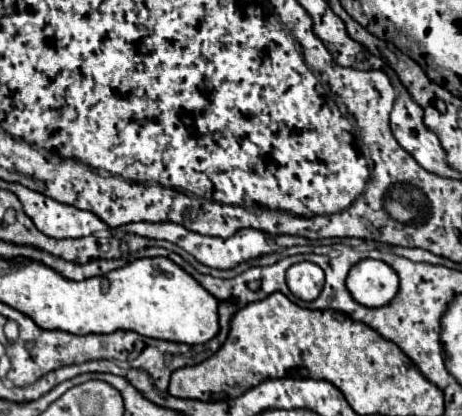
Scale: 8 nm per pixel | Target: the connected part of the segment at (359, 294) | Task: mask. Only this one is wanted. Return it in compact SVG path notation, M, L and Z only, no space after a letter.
M367 258L351 268L345 286L359 304L379 308L395 298L399 290L399 278L389 264Z

